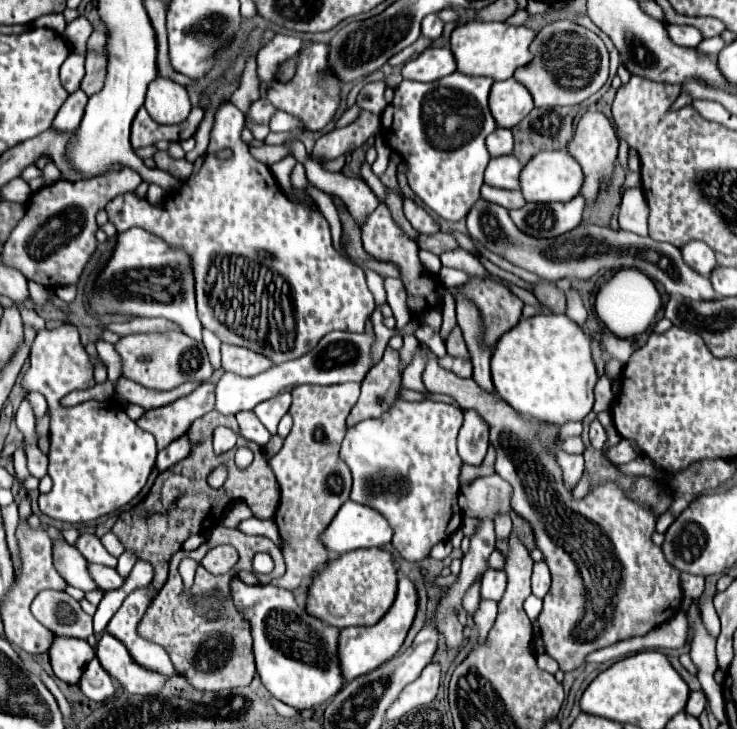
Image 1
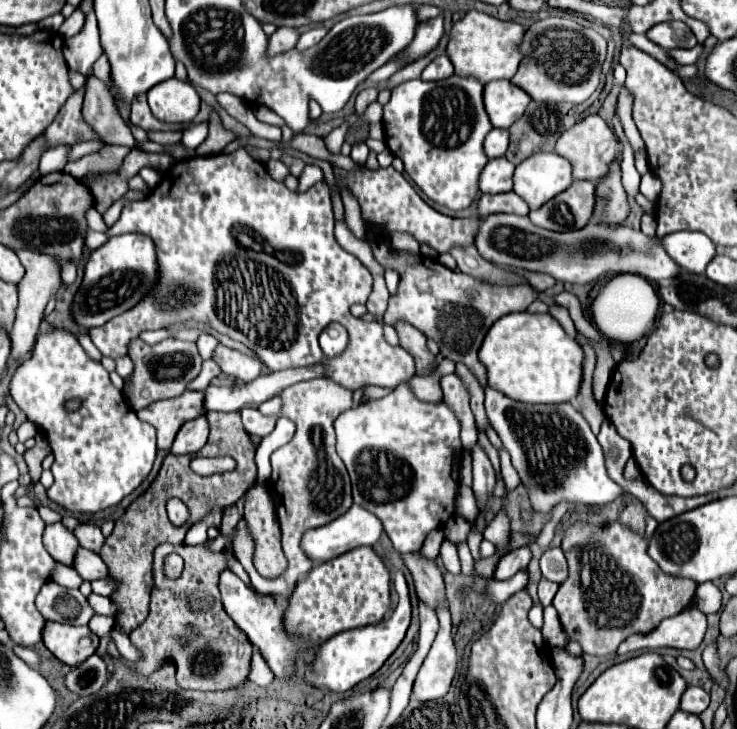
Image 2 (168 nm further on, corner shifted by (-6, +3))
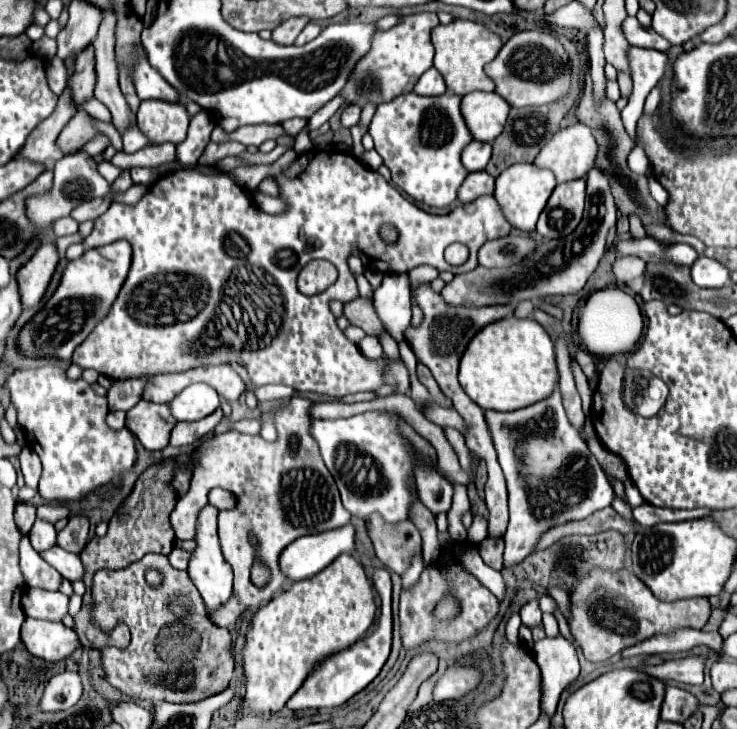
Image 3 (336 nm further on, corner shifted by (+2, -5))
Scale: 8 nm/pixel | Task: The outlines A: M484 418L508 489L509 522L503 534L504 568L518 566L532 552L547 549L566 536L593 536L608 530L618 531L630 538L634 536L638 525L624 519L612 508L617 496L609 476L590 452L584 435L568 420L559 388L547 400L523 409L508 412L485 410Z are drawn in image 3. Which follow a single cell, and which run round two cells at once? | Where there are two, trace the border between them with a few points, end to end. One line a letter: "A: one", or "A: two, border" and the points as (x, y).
A: two, border (611, 506), (599, 508), (583, 518), (553, 525), (539, 537), (532, 547), (533, 551)

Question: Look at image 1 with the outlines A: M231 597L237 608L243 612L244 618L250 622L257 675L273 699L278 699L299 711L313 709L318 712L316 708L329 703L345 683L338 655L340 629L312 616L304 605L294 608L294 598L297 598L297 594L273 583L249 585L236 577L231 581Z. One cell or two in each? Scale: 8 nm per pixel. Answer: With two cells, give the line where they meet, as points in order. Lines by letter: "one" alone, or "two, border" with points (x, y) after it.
A: one

